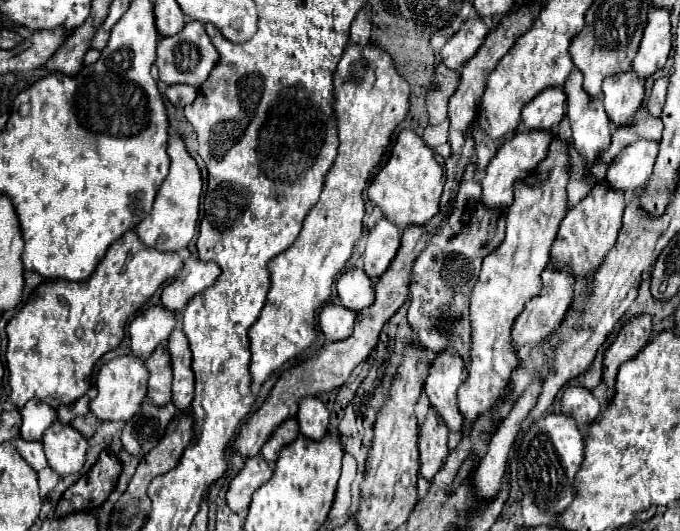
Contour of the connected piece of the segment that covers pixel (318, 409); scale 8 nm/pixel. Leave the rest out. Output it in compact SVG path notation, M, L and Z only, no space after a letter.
M304 398L298 410L300 432L310 440L322 440L328 434L330 412L320 398Z

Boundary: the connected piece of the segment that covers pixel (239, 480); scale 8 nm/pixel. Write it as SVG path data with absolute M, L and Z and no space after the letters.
M262 456L248 458L244 468L236 474L236 478L230 482L226 502L232 512L248 510L252 502L252 494L270 480L274 470L268 466L268 462Z

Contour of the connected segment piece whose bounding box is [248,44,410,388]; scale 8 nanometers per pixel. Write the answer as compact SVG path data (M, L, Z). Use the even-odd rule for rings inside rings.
M348 46L334 72L334 114L338 120L338 156L324 178L316 206L304 218L296 242L270 260L270 292L260 318L252 324L250 374L252 386L262 386L282 364L308 350L318 340L316 314L332 294L332 284L346 268L354 242L362 234L364 188L390 142L392 130L408 112L408 82L396 72L388 52L376 46Z

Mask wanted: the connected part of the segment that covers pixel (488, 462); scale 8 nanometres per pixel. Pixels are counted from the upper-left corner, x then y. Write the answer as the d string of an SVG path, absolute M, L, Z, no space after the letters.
M534 380L526 388L522 398L518 398L516 406L512 408L508 418L500 424L498 432L494 434L486 458L482 460L478 470L474 472L474 488L476 488L478 496L482 496L482 498L494 498L496 496L498 486L502 484L506 460L508 460L510 450L514 446L516 434L520 430L520 424L526 418L526 414L530 412L530 408L536 404L538 394L540 394L540 382Z

